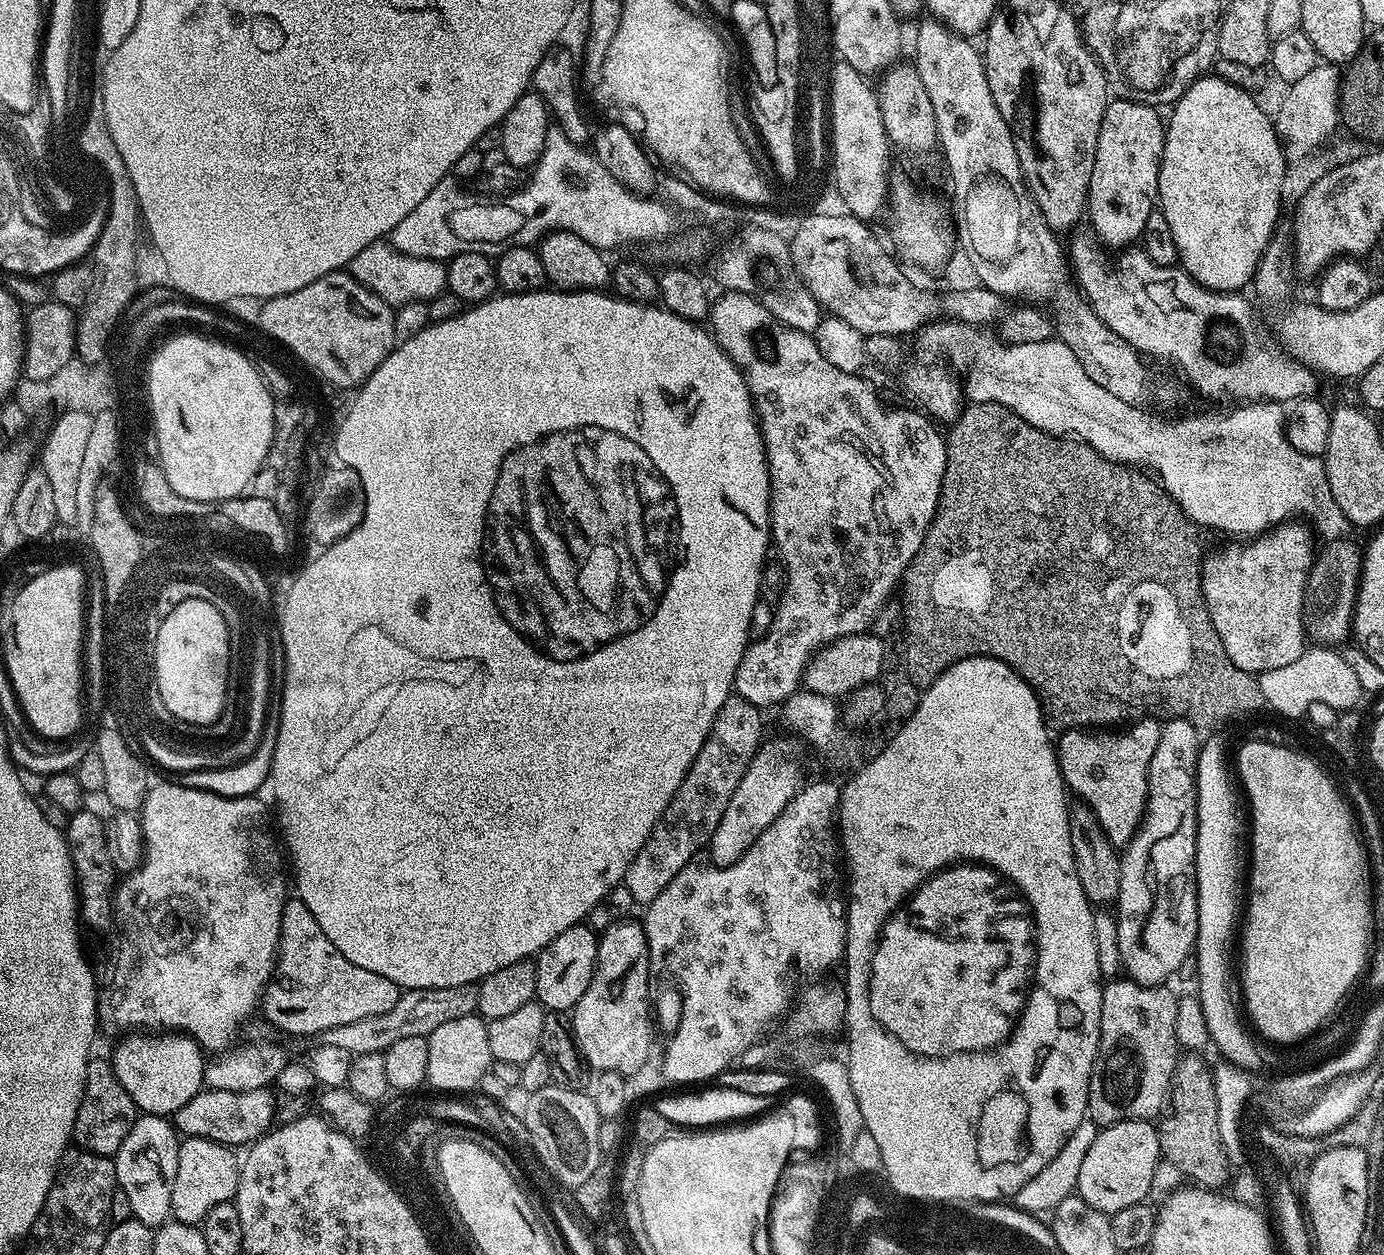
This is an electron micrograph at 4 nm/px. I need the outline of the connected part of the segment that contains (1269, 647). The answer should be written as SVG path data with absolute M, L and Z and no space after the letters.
M1285 522L1268 529L1251 542L1228 544L1221 552L1207 557L1202 565L1202 590L1204 601L1214 622L1214 630L1230 654L1230 662L1238 670L1253 674L1278 670L1290 666L1306 651L1306 633L1304 630L1304 597L1308 591L1308 573L1314 563L1312 552L1314 532L1307 523Z

